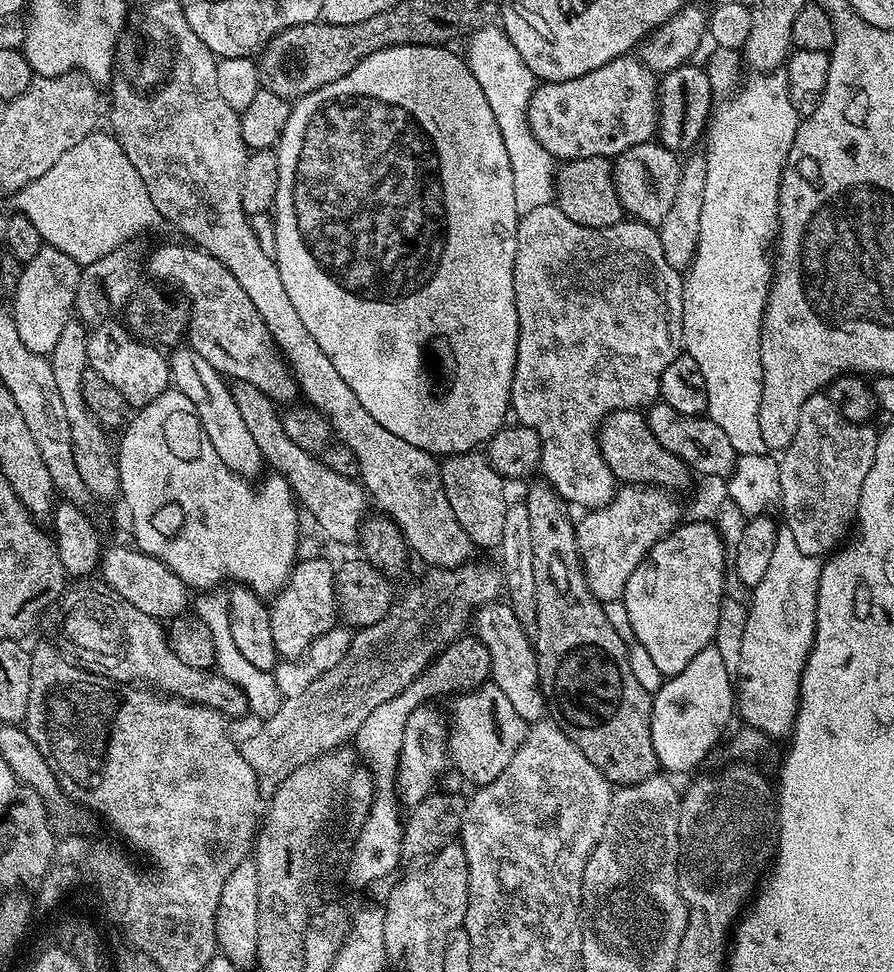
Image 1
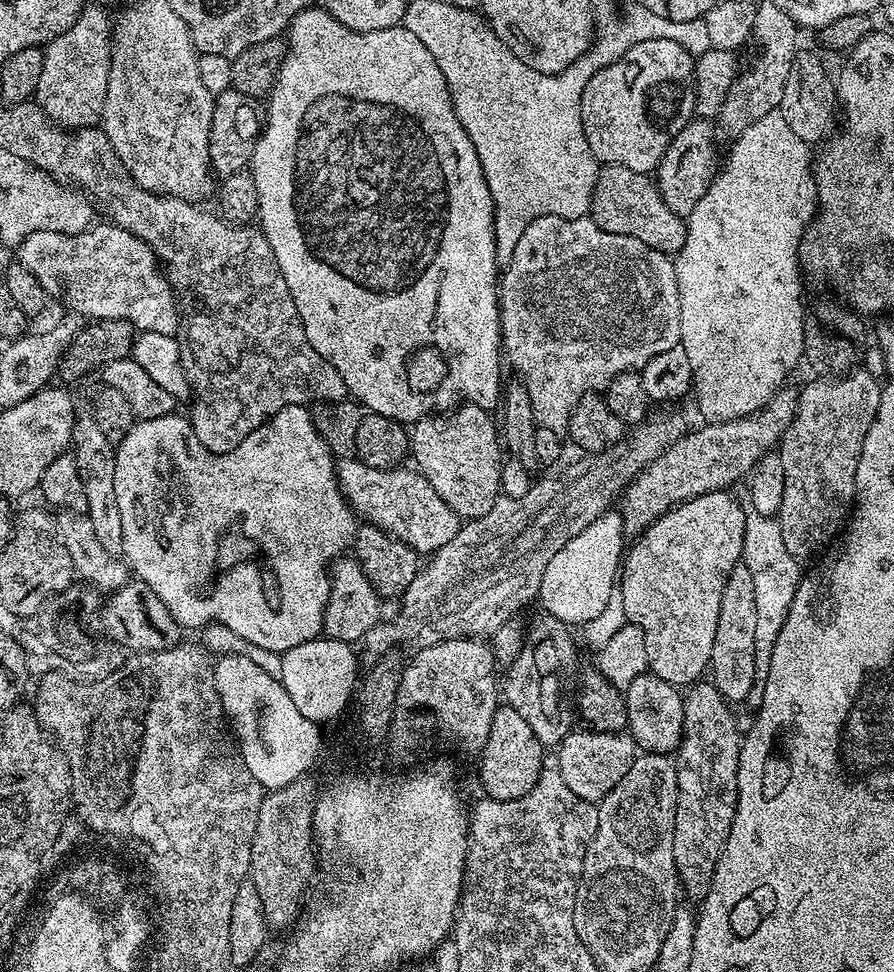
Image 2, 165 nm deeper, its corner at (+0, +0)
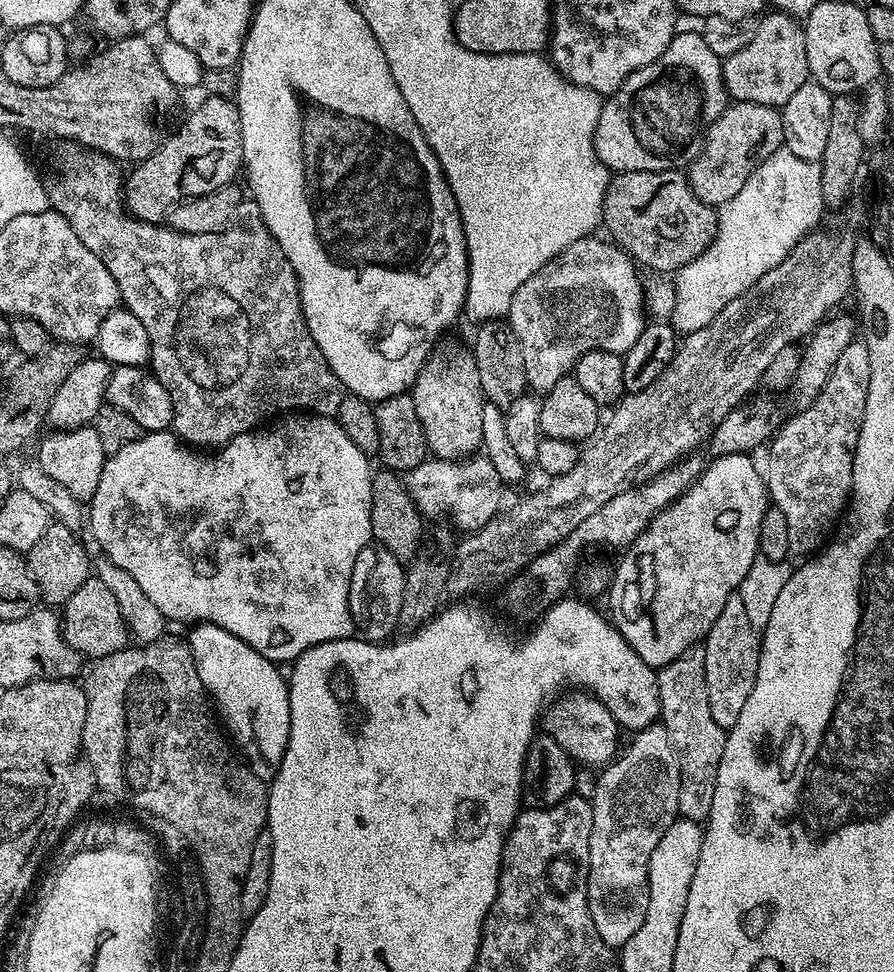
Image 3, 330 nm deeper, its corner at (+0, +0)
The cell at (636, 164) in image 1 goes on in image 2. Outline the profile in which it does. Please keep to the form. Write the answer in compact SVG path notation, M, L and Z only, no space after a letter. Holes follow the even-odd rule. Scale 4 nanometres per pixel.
M692 118L672 139L666 154L662 154L654 179L656 189L662 194L662 202L666 202L666 206L670 206L674 214L688 217L694 210L694 206L702 202L702 194L708 192L708 187L711 186L712 179L716 177L718 171L716 152L712 149L715 144L718 144L718 132L713 121L708 118Z

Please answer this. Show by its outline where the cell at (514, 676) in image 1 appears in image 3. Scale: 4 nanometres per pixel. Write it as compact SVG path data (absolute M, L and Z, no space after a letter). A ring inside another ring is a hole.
M584 694L561 695L554 706L547 709L542 724L548 727L545 728L547 735L558 740L577 765L589 764L595 770L600 770L611 764L618 755L616 743L620 740L621 725L608 715L607 706L595 698Z

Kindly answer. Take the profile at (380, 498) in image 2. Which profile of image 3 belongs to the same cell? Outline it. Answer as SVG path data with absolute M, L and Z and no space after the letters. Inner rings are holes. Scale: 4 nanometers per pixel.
M473 454L462 460L429 458L406 473L408 492L425 517L448 515L465 533L484 528L501 511L506 485L498 478L494 462L483 454Z

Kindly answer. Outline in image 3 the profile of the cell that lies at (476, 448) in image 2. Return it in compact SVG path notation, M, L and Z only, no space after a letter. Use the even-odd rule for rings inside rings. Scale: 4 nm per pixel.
M443 344L429 352L428 361L413 382L410 395L414 398L414 410L418 410L418 422L422 422L426 434L429 453L442 460L462 460L482 445L482 414L486 399L473 353L467 347Z

